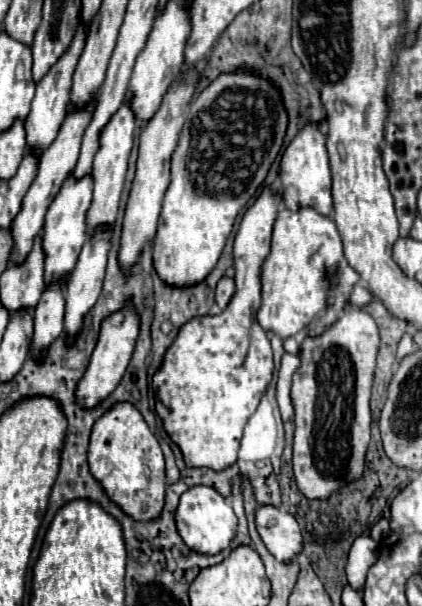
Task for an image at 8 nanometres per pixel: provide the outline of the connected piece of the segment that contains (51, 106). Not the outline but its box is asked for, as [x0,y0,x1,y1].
[25,25,85,157]

